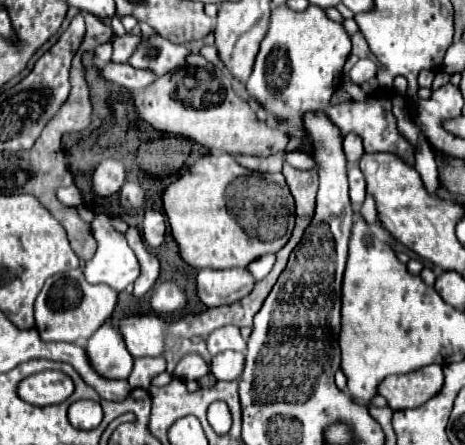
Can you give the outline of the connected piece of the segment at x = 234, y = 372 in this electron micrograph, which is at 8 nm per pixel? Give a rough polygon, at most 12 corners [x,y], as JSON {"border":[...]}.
{"border":[[222,352],[212,358],[216,380],[238,380],[245,357]]}

